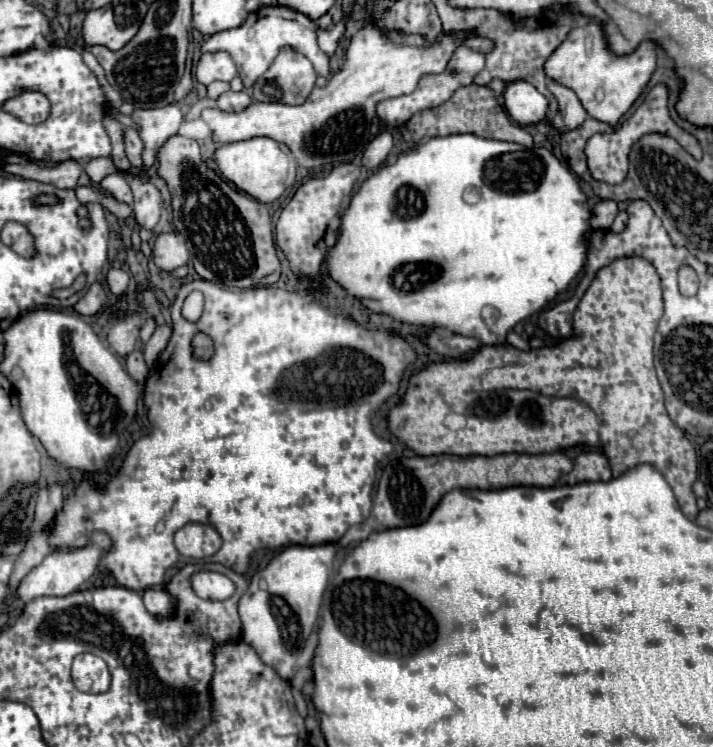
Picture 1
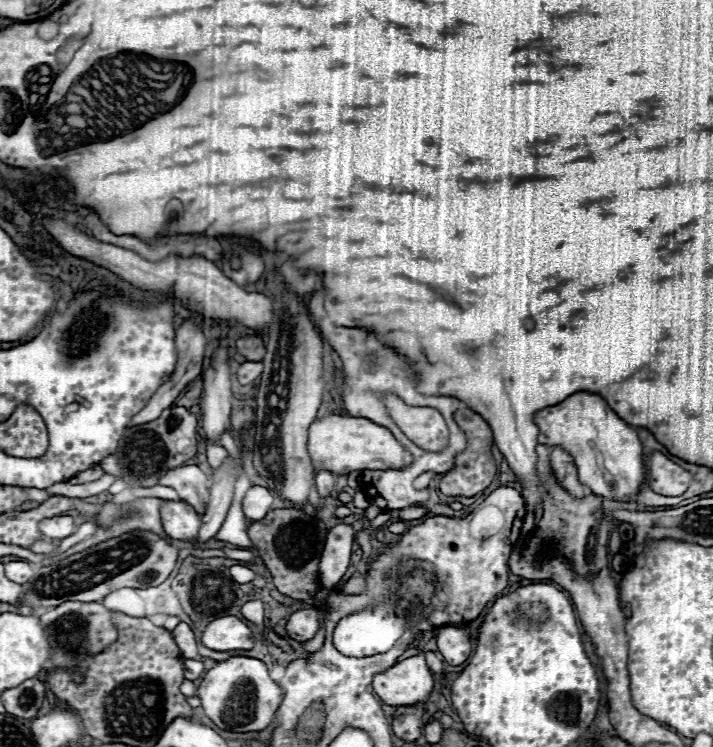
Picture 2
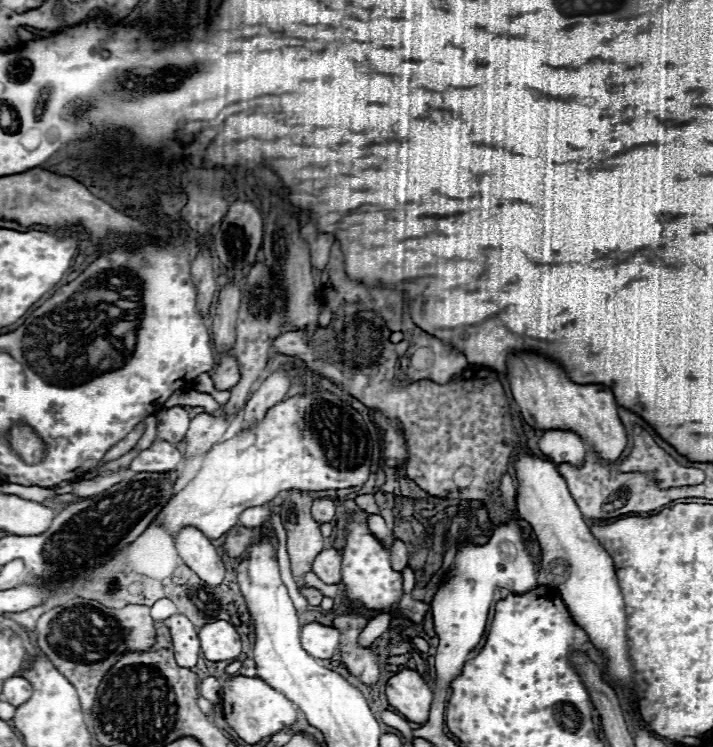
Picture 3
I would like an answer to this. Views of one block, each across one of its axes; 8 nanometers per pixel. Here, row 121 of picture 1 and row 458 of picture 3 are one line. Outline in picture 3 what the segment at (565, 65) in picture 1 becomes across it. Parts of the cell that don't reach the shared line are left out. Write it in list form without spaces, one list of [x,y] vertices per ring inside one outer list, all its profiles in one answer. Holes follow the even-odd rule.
[[[530,352],[508,358],[508,380],[510,380],[512,396],[514,396],[516,404],[520,406],[522,418],[526,420],[528,426],[532,426],[536,430],[572,430],[572,432],[580,434],[582,442],[590,450],[596,450],[596,454],[600,456],[600,460],[604,464],[616,462],[620,458],[620,454],[626,450],[628,436],[618,418],[618,406],[614,402],[610,388],[606,388],[602,384],[574,384],[558,364],[554,364],[552,360],[542,358],[538,354],[530,354]]]

